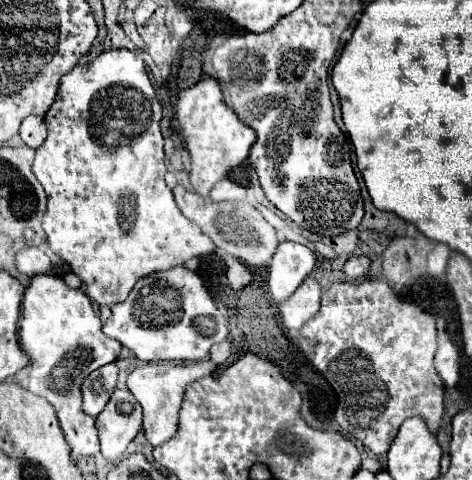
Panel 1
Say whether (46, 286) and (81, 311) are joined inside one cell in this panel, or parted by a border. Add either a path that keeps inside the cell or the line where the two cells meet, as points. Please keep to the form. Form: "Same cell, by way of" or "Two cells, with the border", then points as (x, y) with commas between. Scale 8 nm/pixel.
Same cell, by way of (59, 292), (61, 301)

